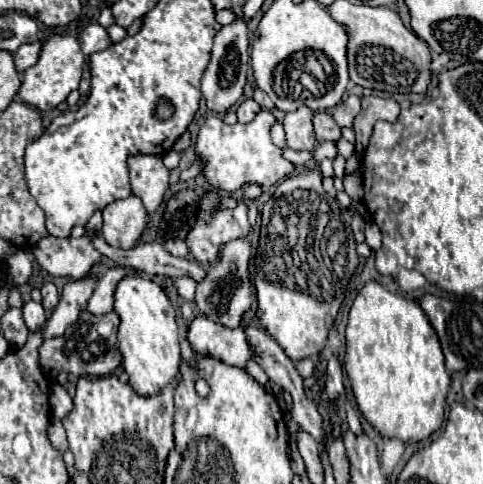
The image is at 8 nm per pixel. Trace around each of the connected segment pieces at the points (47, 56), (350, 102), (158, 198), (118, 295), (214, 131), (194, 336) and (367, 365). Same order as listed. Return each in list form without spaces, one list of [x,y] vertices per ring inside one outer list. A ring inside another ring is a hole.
[[[67,34],[47,36],[41,44],[41,54],[37,64],[23,72],[21,88],[19,88],[21,100],[37,110],[53,110],[57,104],[61,104],[69,96],[69,92],[77,90],[81,74],[83,74],[83,66],[85,66],[85,56],[75,36],[67,36]]]
[[[347,96],[341,104],[335,106],[333,110],[333,120],[339,126],[353,126],[353,120],[357,116],[357,112],[361,110],[361,98],[359,96]]]
[[[135,154],[127,158],[131,188],[137,194],[147,212],[153,214],[163,202],[165,190],[169,186],[169,170],[165,168],[161,156],[155,154]]]
[[[139,272],[127,274],[115,288],[113,310],[119,314],[119,350],[123,354],[123,368],[127,368],[129,384],[135,392],[151,396],[165,388],[177,374],[181,362],[179,334],[175,322],[175,308],[163,288]]]
[[[261,110],[249,124],[237,122],[233,126],[225,124],[219,116],[209,116],[207,122],[201,126],[195,142],[197,158],[205,160],[203,174],[207,182],[217,190],[233,192],[239,190],[243,184],[259,184],[263,188],[269,188],[289,176],[295,166],[281,156],[281,148],[277,148],[269,136],[269,128],[275,122],[275,116],[267,110]]]
[[[197,316],[187,328],[187,340],[195,354],[213,356],[225,364],[245,368],[247,360],[253,358],[243,328],[225,328],[213,324],[205,316]]]
[[[367,282],[359,290],[345,328],[345,372],[361,414],[383,438],[399,438],[405,444],[415,444],[429,438],[441,426],[451,380],[437,334],[415,300],[391,294],[379,282]]]

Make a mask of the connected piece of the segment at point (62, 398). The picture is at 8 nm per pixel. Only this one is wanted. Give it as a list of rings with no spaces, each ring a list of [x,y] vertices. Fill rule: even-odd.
[[[55,384],[51,388],[51,394],[49,394],[49,404],[51,404],[51,412],[57,416],[57,418],[63,418],[67,412],[73,410],[73,398],[69,396],[69,392]]]

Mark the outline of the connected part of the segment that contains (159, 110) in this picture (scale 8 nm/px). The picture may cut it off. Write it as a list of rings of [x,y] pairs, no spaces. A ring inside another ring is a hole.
[[[161,98],[159,100],[159,104],[155,106],[155,118],[157,120],[167,120],[167,118],[171,118],[173,116],[173,112],[175,112],[175,108],[173,108],[173,104],[169,102],[169,100],[165,100],[165,98]]]

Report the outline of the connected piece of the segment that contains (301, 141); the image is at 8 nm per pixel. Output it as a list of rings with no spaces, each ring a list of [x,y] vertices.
[[[305,106],[297,108],[295,112],[287,112],[283,126],[287,136],[287,148],[291,150],[313,150],[315,148],[315,134],[313,134],[313,112]]]

